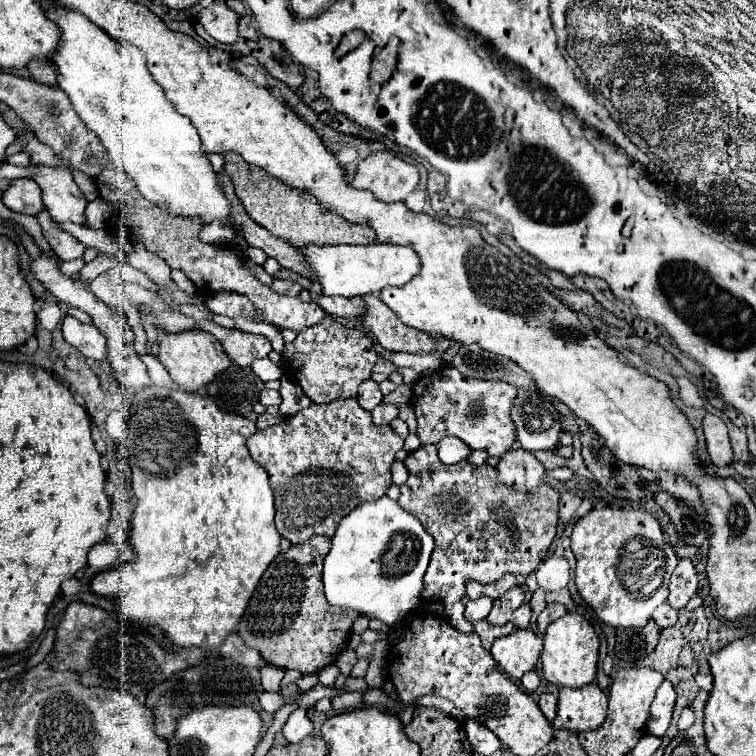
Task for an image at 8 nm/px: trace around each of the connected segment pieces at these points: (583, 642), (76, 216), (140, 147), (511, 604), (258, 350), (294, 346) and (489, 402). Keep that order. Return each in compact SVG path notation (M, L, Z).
M566 613L562 619L556 619L548 625L544 635L542 651L542 673L548 683L558 687L584 687L594 681L596 663L598 663L598 635L592 625L578 613Z
M28 165L32 171L32 179L42 189L42 201L50 215L64 223L72 221L82 225L84 223L84 209L86 199L78 191L72 171L66 167L48 167L48 165Z
M48 5L46 15L48 19L56 21L62 31L62 45L50 57L52 67L58 75L58 87L68 93L78 117L106 147L112 157L112 165L124 169L146 199L158 203L160 207L166 207L170 213L198 217L204 223L220 219L222 223L230 225L230 203L216 183L216 173L212 171L208 157L200 151L200 137L196 127L190 123L190 119L176 111L176 107L166 99L162 87L154 83L150 71L146 69L144 55L132 45L120 45L118 41L110 39L94 23L88 23L88 19L80 13L62 11Z
M512 587L508 589L500 599L494 601L494 607L488 615L488 621L494 625L504 625L506 621L510 621L510 615L522 605L526 603L526 595L522 591L522 587Z
M198 321L196 325L198 329L212 333L222 343L228 357L238 365L250 365L254 359L268 357L268 353L272 351L270 341L262 335L250 335L238 329L226 329L212 321Z
M326 315L322 323L300 331L292 343L286 343L282 357L288 363L290 377L314 403L320 405L332 403L334 399L356 397L358 385L370 379L372 367L378 359L374 345L364 331L344 327L332 315Z
M442 365L434 375L420 377L414 387L412 407L418 419L422 445L438 443L446 435L462 439L470 449L484 449L490 457L500 457L516 443L516 425L510 417L518 387L504 381L464 377L456 367Z

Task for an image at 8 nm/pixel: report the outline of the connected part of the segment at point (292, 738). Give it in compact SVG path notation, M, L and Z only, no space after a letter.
M296 709L296 711L288 717L288 721L286 721L284 729L282 729L284 737L286 737L290 743L300 743L300 741L302 741L304 737L308 737L312 731L314 731L314 725L312 725L312 721L308 719L306 709Z

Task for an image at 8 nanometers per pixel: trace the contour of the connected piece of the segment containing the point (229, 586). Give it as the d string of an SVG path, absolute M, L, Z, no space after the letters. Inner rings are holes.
M148 385L142 391L136 393L134 403L130 407L130 419L128 419L128 437L126 437L126 449L128 449L128 459L132 467L132 491L136 495L136 507L132 513L132 529L130 529L130 543L134 551L134 561L128 561L120 567L114 567L97 574L92 582L92 590L105 597L120 597L122 609L118 615L126 623L134 625L158 625L170 639L172 643L178 643L182 647L218 647L228 633L236 631L240 617L244 615L246 603L250 601L250 595L254 593L254 587L258 585L258 579L270 565L270 561L280 553L280 533L274 527L274 493L270 487L268 473L262 471L260 463L256 463L248 449L246 449L246 439L254 435L256 423L250 421L248 417L226 413L214 405L214 399L210 395L200 395L196 391L182 391L182 389L166 389L166 387L156 387Z

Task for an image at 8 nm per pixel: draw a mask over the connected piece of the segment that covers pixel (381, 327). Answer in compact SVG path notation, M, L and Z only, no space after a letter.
M366 295L366 313L364 313L364 327L374 333L378 343L388 351L404 351L414 355L424 355L434 349L434 339L424 331L416 331L400 323L400 319L390 311L378 297Z

